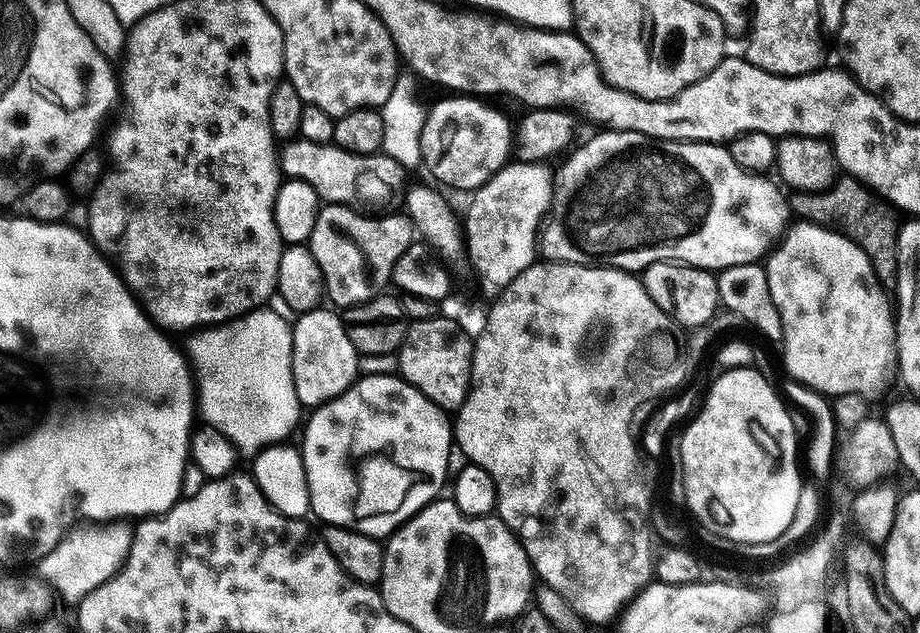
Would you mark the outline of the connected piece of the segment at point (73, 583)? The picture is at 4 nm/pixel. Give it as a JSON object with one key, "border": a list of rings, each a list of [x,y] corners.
{"border":[[[88,522],[83,525],[85,528],[73,527],[50,554],[38,561],[40,579],[52,585],[59,595],[61,592],[72,606],[79,605],[82,597],[111,580],[128,563],[133,529],[124,524],[127,523]]]}

